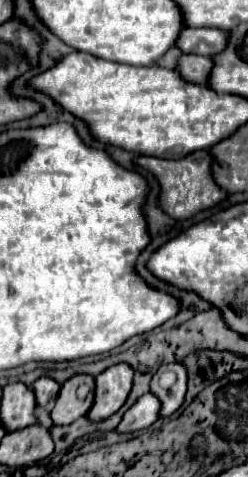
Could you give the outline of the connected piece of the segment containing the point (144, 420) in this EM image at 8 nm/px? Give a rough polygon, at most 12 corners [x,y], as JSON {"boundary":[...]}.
{"boundary":[[143,394],[125,414],[117,432],[149,428],[159,418],[159,400]]}

